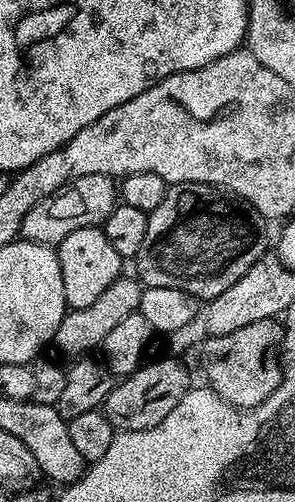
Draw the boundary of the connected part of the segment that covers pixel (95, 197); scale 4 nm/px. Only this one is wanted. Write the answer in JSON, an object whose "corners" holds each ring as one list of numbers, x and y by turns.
{"corners":[[85,174,85,178,73,178,61,186,49,198,41,198,23,219,22,239,34,244,58,246,73,230,102,226,117,203,117,184,105,174]]}

